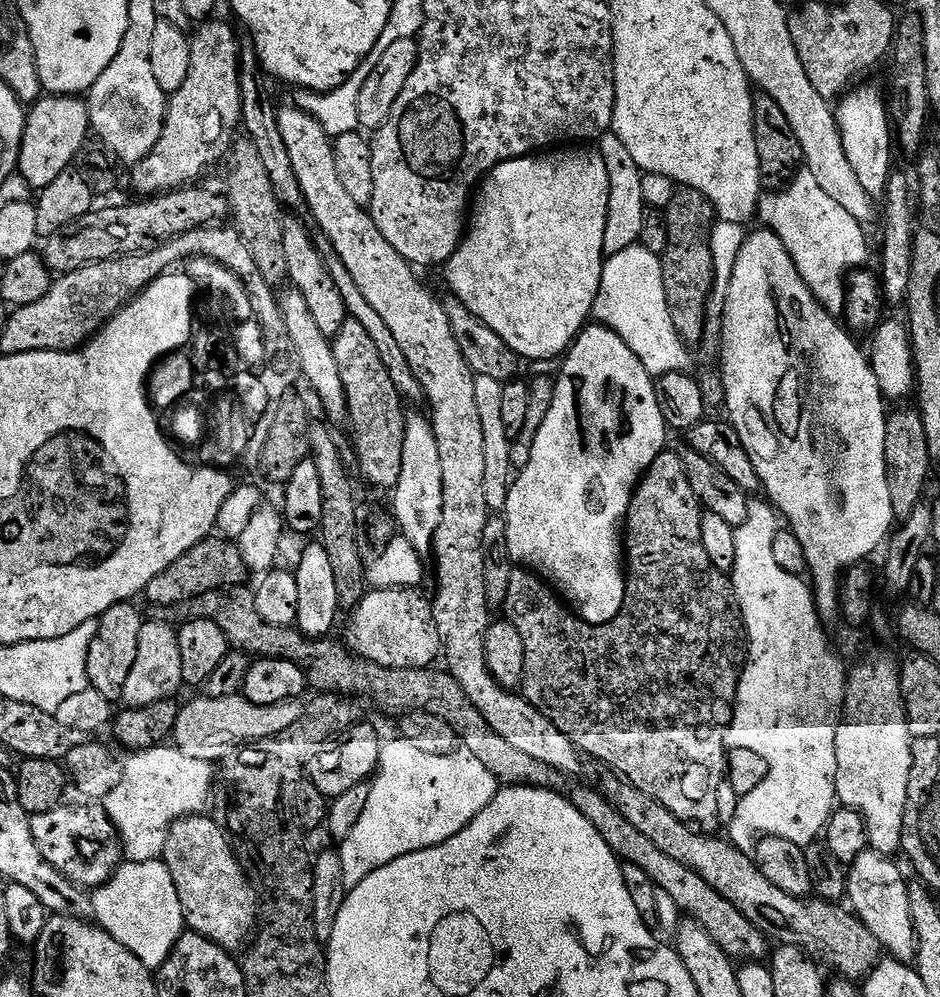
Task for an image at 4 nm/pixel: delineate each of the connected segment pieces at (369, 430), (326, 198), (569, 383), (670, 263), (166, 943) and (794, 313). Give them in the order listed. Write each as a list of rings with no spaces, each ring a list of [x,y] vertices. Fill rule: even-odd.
[[[351,318],[347,320],[332,340],[332,349],[338,361],[338,374],[342,374],[344,388],[348,391],[348,399],[355,402],[354,416],[356,412],[360,419],[360,460],[364,463],[364,472],[374,487],[391,490],[396,487],[398,477],[402,475],[405,401],[390,379],[390,373],[382,363],[370,334],[366,334],[359,322]],[[360,395],[364,397],[356,404]]]
[[[289,106],[289,108],[281,107],[278,111],[278,130],[282,132],[282,142],[286,144],[286,150],[290,152],[290,166],[294,168],[294,178],[298,178],[298,186],[302,188],[304,201],[308,204],[307,215],[313,216],[316,219],[316,224],[319,235],[324,236],[334,246],[334,250],[338,254],[338,258],[342,258],[342,266],[346,266],[346,270],[350,270],[350,274],[354,278],[354,282],[358,285],[358,290],[362,290],[362,295],[366,297],[366,302],[370,302],[370,306],[374,306],[374,310],[386,321],[386,327],[394,333],[394,339],[397,340],[398,346],[406,353],[406,359],[410,361],[410,370],[414,370],[414,378],[418,378],[418,382],[424,391],[424,400],[428,404],[427,411],[430,413],[432,421],[432,429],[434,430],[434,438],[438,438],[438,458],[442,458],[442,522],[436,531],[436,537],[432,543],[431,555],[436,556],[436,596],[432,600],[432,613],[434,614],[434,622],[438,626],[438,634],[440,635],[440,647],[442,649],[442,660],[445,660],[446,671],[456,679],[458,686],[462,686],[462,690],[466,690],[466,698],[470,698],[470,702],[474,702],[474,706],[478,706],[478,714],[482,714],[482,718],[486,718],[486,722],[490,722],[490,730],[494,730],[494,734],[499,734],[505,742],[510,742],[510,746],[514,746],[517,750],[522,750],[525,754],[538,758],[538,762],[546,762],[546,766],[554,766],[554,770],[558,770],[564,776],[569,778],[579,777],[580,771],[583,770],[585,761],[582,759],[582,753],[577,748],[574,742],[570,742],[570,738],[566,738],[566,734],[562,734],[562,730],[558,730],[554,726],[554,722],[550,722],[548,716],[544,716],[536,707],[525,700],[523,695],[517,694],[515,691],[504,688],[494,678],[494,674],[490,674],[488,663],[486,662],[486,630],[490,623],[490,609],[488,607],[488,599],[486,598],[486,578],[484,577],[484,551],[482,550],[482,530],[486,530],[486,522],[490,515],[490,510],[486,506],[486,498],[482,495],[482,470],[484,469],[484,455],[482,454],[482,426],[478,418],[478,398],[474,398],[474,382],[476,376],[470,370],[470,366],[466,362],[466,358],[462,358],[462,350],[458,350],[458,338],[454,338],[454,330],[450,330],[450,318],[446,318],[446,310],[443,303],[419,280],[417,269],[408,263],[406,258],[402,258],[402,254],[398,254],[398,250],[394,250],[394,246],[390,246],[390,242],[386,242],[386,238],[382,238],[382,230],[378,230],[378,226],[374,222],[371,211],[365,210],[361,204],[354,202],[354,198],[346,191],[346,186],[342,186],[342,178],[338,178],[338,166],[334,166],[334,150],[332,149],[334,140],[333,137],[326,134],[326,130],[322,130],[322,126],[318,126],[318,122],[314,122],[314,118],[309,112],[305,112],[302,108]]]
[[[599,322],[589,323],[584,331],[572,341],[572,346],[568,349],[563,360],[564,365],[561,368],[559,365],[558,375],[555,377],[556,389],[554,390],[554,402],[550,402],[550,414],[546,414],[546,422],[542,422],[542,426],[534,438],[534,446],[530,450],[530,462],[526,462],[526,466],[519,469],[518,475],[509,487],[508,501],[502,515],[508,522],[506,538],[510,546],[513,565],[523,566],[528,570],[540,570],[540,567],[544,567],[548,571],[547,579],[554,585],[555,591],[567,601],[572,611],[581,620],[585,620],[588,624],[605,624],[615,618],[618,610],[622,610],[624,601],[626,572],[622,567],[621,524],[628,515],[628,507],[636,485],[639,484],[648,467],[654,462],[654,458],[658,458],[658,454],[665,451],[664,439],[670,436],[670,429],[664,423],[662,410],[658,410],[656,380],[646,370],[646,366],[642,366],[642,362],[638,362],[634,350],[630,350],[630,346],[626,346],[626,342],[622,342],[622,338],[618,338],[618,334],[614,334],[614,330],[604,327]]]
[[[680,186],[662,215],[668,228],[668,241],[662,257],[662,282],[666,286],[674,326],[685,345],[693,346],[704,336],[708,301],[712,299],[712,286],[716,283],[716,257],[711,253],[711,232],[718,221],[718,213],[698,190]]]
[[[163,859],[150,862],[124,862],[116,869],[112,877],[91,893],[92,905],[96,911],[95,923],[110,933],[130,954],[134,954],[146,967],[159,970],[178,942],[178,938],[184,935],[186,925],[182,902],[178,902],[178,890],[174,890],[174,878],[170,878],[170,870],[165,866]]]
[[[759,230],[760,232],[749,231],[744,240],[744,245],[738,253],[737,261],[734,265],[733,280],[730,282],[728,287],[728,293],[726,294],[726,302],[724,303],[724,315],[720,317],[718,321],[718,327],[720,327],[720,368],[718,367],[718,375],[720,381],[724,383],[724,399],[726,401],[726,409],[728,408],[727,419],[730,421],[732,428],[738,430],[738,438],[742,442],[742,446],[746,450],[746,454],[750,454],[750,462],[754,462],[754,470],[758,474],[760,479],[760,487],[763,495],[767,497],[773,508],[776,509],[777,513],[786,521],[788,519],[787,527],[793,532],[798,538],[798,542],[802,546],[802,550],[806,550],[806,562],[808,563],[808,572],[812,580],[810,579],[810,587],[816,598],[816,611],[820,613],[821,617],[825,621],[831,622],[832,619],[837,619],[840,610],[840,595],[839,588],[842,583],[842,577],[849,568],[857,567],[864,559],[875,550],[876,547],[883,545],[885,541],[889,539],[890,533],[894,528],[894,521],[896,515],[892,509],[892,503],[890,502],[890,486],[888,485],[888,475],[886,474],[886,422],[888,421],[888,412],[886,407],[884,408],[884,396],[888,400],[900,400],[903,396],[911,397],[914,392],[914,385],[916,383],[916,368],[912,365],[912,344],[908,341],[908,330],[903,323],[900,324],[896,320],[885,319],[883,323],[877,327],[874,335],[871,337],[872,340],[872,368],[868,365],[868,360],[864,357],[864,352],[855,344],[853,333],[849,331],[847,327],[837,317],[829,316],[828,311],[824,309],[814,298],[812,291],[804,285],[802,282],[802,274],[798,270],[798,266],[794,266],[794,258],[790,258],[790,254],[786,250],[786,246],[782,246],[782,240],[778,238],[773,232],[767,230]]]

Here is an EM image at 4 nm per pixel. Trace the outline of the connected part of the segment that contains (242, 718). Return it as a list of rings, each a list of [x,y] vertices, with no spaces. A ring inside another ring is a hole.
[[[201,695],[181,707],[172,736],[174,746],[182,750],[186,758],[220,762],[241,746],[252,746],[257,740],[282,734],[282,730],[294,726],[294,722],[303,715],[304,704],[300,700],[278,702],[274,706],[254,706],[243,695],[230,698],[206,698]]]

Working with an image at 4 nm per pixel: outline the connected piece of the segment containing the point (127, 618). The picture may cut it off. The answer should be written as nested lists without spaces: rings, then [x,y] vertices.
[[[132,602],[110,606],[96,621],[94,642],[90,642],[90,654],[86,654],[86,674],[88,686],[98,690],[102,698],[113,702],[123,701],[126,681],[130,670],[138,658],[138,638],[142,635],[142,626],[146,623],[142,612]]]

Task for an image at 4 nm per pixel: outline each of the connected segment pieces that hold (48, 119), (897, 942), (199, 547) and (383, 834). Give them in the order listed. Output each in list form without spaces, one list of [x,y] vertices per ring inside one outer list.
[[[45,95],[27,109],[24,118],[24,133],[18,165],[19,176],[32,190],[50,186],[50,182],[54,182],[58,174],[62,174],[77,163],[80,153],[89,143],[91,132],[92,123],[87,99],[80,96]]]
[[[874,851],[863,852],[859,858],[847,869],[848,894],[847,903],[856,917],[878,938],[881,949],[894,960],[900,960],[906,965],[911,965],[916,959],[916,931],[910,916],[910,894],[908,893],[909,881],[904,880],[895,859],[881,856]]]
[[[209,538],[198,542],[178,562],[166,566],[158,578],[148,583],[146,597],[148,604],[152,606],[178,606],[182,602],[190,602],[207,592],[213,592],[219,588],[235,588],[243,585],[250,573],[246,562],[240,553],[239,543],[228,538]]]
[[[396,738],[380,750],[380,767],[371,781],[370,798],[358,826],[339,845],[344,887],[356,888],[374,870],[390,866],[406,854],[433,848],[458,834],[471,820],[478,818],[500,791],[501,785],[478,762],[478,758],[457,750],[451,756],[430,754]]]

